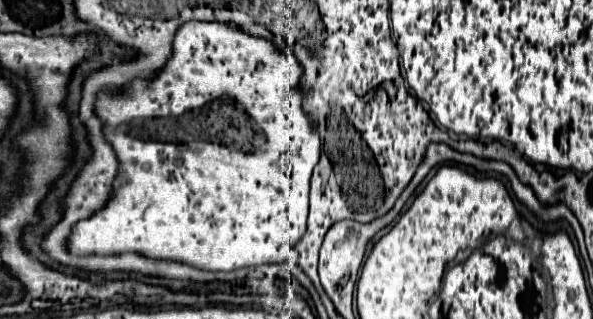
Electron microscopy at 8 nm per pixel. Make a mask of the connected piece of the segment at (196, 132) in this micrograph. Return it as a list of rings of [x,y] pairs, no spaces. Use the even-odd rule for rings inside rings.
[[[185,21],[171,45],[171,55],[167,63],[153,77],[137,77],[123,85],[119,91],[103,87],[95,99],[95,115],[103,123],[103,137],[113,147],[119,173],[113,179],[111,199],[103,205],[103,209],[95,211],[89,219],[81,219],[71,227],[67,237],[67,251],[71,255],[121,255],[121,253],[139,253],[149,259],[165,259],[179,261],[185,265],[193,265],[205,271],[235,271],[243,267],[269,265],[269,263],[285,263],[289,259],[289,251],[301,237],[305,235],[307,215],[309,215],[309,177],[313,167],[321,157],[321,139],[317,133],[317,123],[305,113],[303,99],[307,91],[301,87],[303,67],[289,53],[283,51],[275,41],[257,37],[247,33],[233,23],[209,23],[209,21]]]

